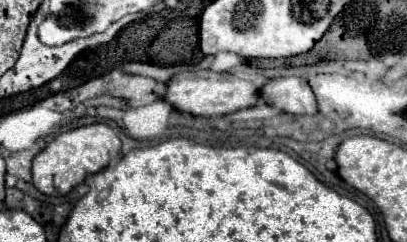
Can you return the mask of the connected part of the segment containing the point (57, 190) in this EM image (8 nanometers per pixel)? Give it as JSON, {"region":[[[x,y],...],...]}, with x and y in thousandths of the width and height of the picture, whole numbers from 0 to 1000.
{"region":[[[253,504],[150,545],[81,653],[76,711],[81,711],[86,777],[120,810],[165,802],[179,769],[199,760],[214,719],[233,719],[253,702],[273,669],[273,653],[287,645],[287,628],[297,620],[297,579],[287,558],[292,554],[285,533]]]}

